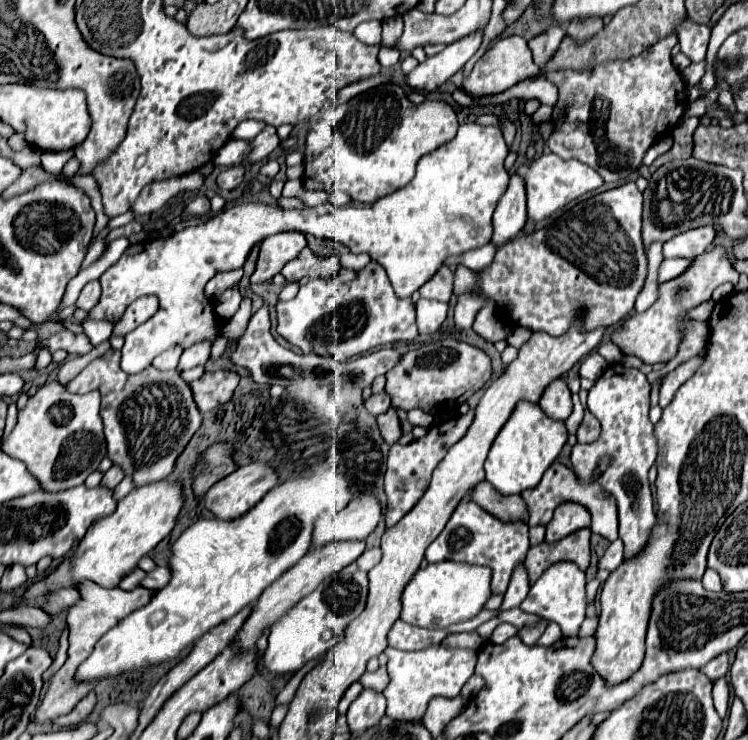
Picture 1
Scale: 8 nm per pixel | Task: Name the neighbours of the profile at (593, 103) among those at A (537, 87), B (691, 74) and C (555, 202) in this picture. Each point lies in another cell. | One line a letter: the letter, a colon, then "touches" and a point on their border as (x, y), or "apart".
A: touches (556, 86)
B: touches (683, 80)
C: touches (582, 162)

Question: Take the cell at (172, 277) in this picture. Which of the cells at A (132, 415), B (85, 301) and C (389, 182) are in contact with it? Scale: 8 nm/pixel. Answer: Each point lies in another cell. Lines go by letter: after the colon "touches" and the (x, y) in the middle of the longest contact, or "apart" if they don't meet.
A: touches (129, 372)
B: touches (100, 295)
C: touches (414, 173)

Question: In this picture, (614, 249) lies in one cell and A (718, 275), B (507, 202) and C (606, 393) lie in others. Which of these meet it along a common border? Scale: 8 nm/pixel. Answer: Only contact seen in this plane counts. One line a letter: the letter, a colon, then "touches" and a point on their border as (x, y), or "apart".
A: touches (623, 318)
B: touches (509, 239)
C: apart

